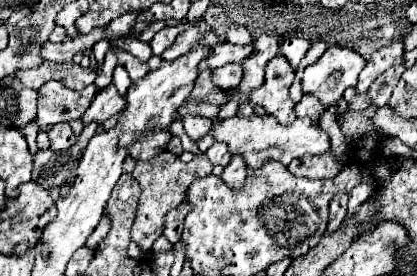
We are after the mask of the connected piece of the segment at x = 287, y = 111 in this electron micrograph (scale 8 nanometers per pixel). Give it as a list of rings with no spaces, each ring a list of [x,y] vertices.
[[[275,56],[267,64],[263,86],[249,92],[251,106],[263,106],[281,124],[291,124],[295,120],[295,102],[289,98],[293,78],[289,62],[283,56]]]

